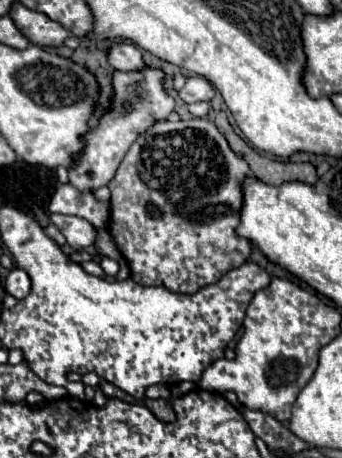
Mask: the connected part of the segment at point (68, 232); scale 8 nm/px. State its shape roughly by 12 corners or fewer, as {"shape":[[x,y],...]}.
{"shape":[[50,215],[72,249],[86,249],[98,231],[74,215]]}

